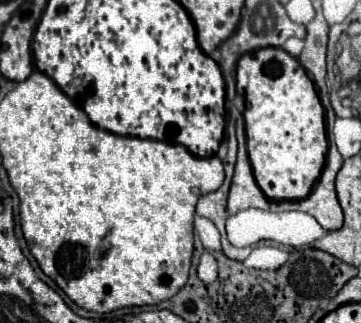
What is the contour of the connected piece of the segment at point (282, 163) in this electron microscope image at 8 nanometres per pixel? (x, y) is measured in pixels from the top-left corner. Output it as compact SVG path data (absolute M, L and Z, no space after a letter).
M265 47L245 53L237 63L237 93L245 101L245 133L253 175L271 201L305 199L327 159L323 107L313 81L299 61L283 49Z

